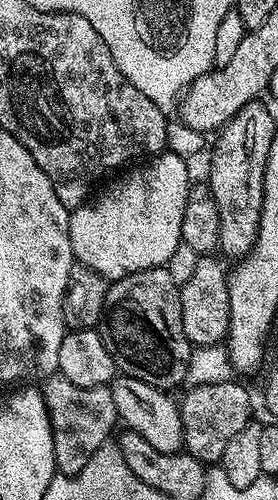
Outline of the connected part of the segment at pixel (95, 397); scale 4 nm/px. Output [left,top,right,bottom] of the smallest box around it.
[42,373,118,475]

